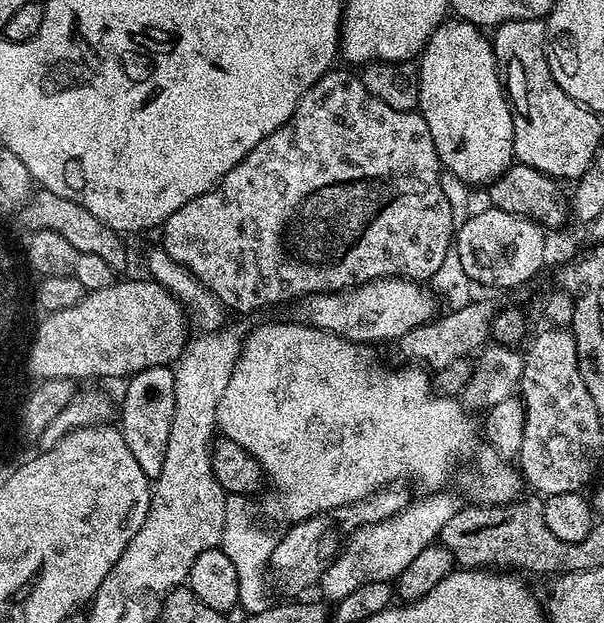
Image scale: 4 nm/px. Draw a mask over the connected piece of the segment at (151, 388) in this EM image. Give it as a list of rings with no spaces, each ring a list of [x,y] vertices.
[[[159,364],[150,370],[137,372],[128,380],[128,389],[118,408],[120,433],[130,446],[130,454],[142,466],[142,474],[155,478],[162,474],[162,462],[166,462],[166,442],[170,438],[170,422],[174,418],[174,371]]]

